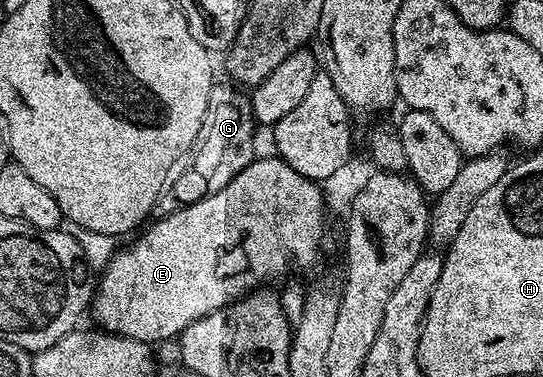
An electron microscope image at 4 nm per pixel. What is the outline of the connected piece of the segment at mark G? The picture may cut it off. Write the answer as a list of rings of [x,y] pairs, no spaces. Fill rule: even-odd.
[[[214,85],[208,96],[208,112],[204,112],[204,124],[200,124],[200,132],[196,132],[196,140],[192,144],[192,148],[187,154],[180,155],[176,164],[172,164],[172,168],[168,168],[168,176],[164,176],[162,195],[158,197],[154,205],[154,210],[159,215],[170,214],[176,209],[176,204],[187,206],[202,198],[207,198],[212,192],[220,192],[220,188],[224,188],[224,184],[231,182],[249,162],[254,161],[256,157],[256,151],[254,151],[256,123],[250,107],[250,94],[243,92],[237,85],[225,85]]]

